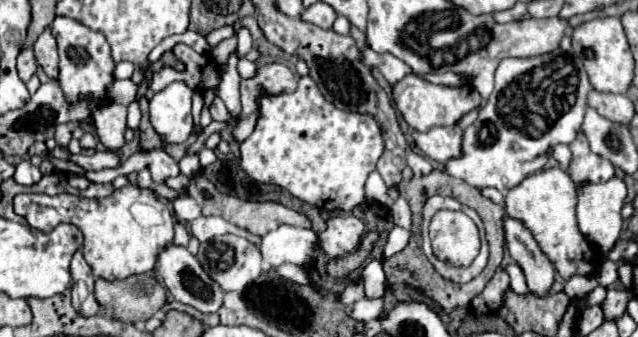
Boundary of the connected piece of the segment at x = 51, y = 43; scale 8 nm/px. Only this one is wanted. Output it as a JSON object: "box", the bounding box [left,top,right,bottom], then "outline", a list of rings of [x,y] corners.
{"box":[33,28,59,78],"outline":[[[51,28],[43,30],[43,34],[37,38],[33,48],[35,48],[35,58],[37,58],[39,66],[45,70],[45,74],[49,78],[57,78],[57,74],[59,74],[59,70],[57,70],[59,56],[57,56],[57,40],[53,38]]]}

